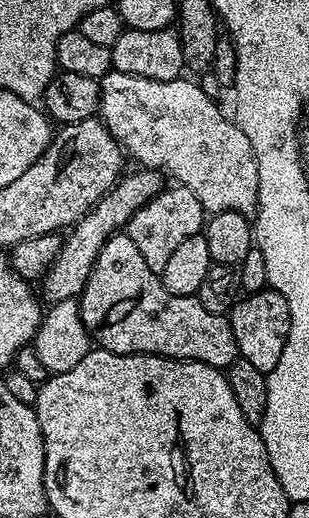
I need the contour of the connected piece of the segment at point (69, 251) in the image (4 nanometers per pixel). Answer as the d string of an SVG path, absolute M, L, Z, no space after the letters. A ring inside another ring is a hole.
M140 168L137 171L137 174L132 174L129 178L128 175L121 177L111 191L105 194L74 228L67 231L68 238L66 234L60 247L60 254L47 274L38 282L38 294L45 303L79 299L104 243L121 228L127 227L128 221L134 216L134 212L138 212L138 208L145 206L152 198L157 198L160 191L165 189L166 178L161 171L147 168Z

